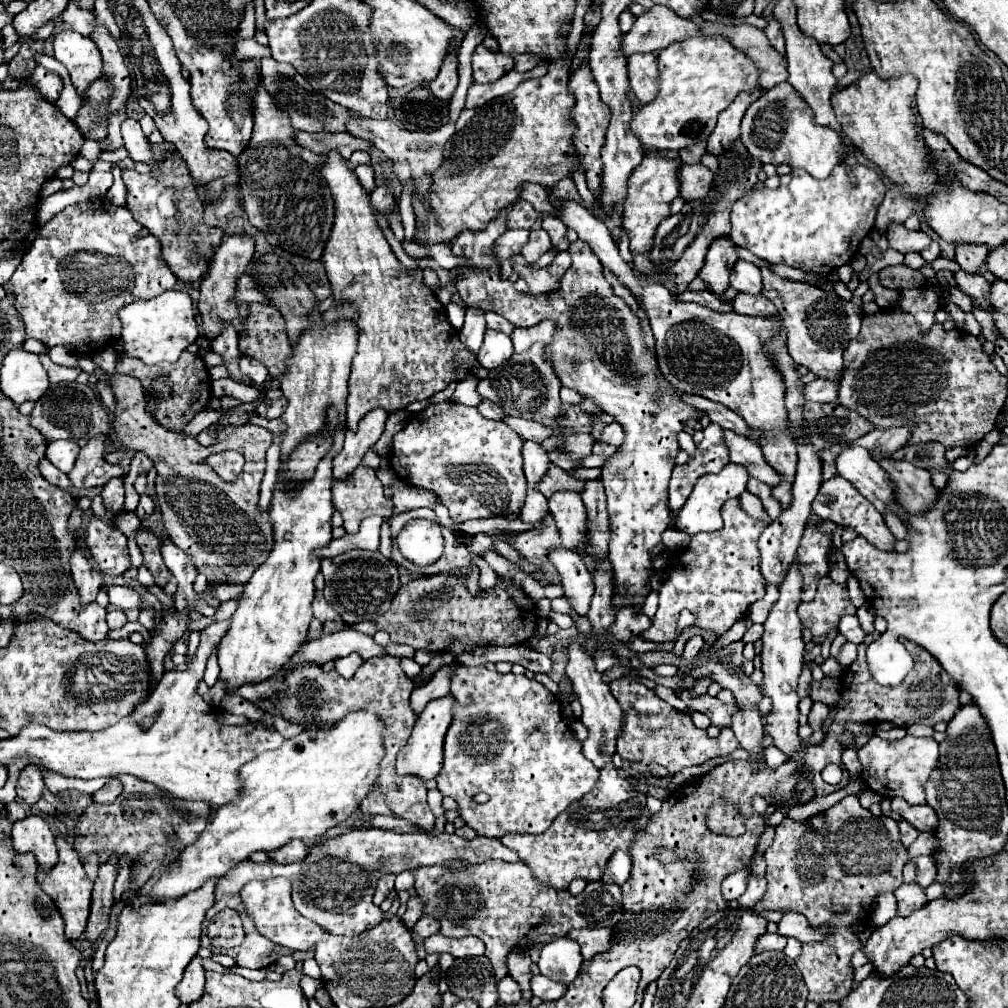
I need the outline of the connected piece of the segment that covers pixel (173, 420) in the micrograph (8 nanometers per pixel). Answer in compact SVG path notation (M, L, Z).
M183 350L181 358L173 364L153 364L153 366L147 366L139 358L131 358L123 354L117 362L117 372L129 374L141 380L145 402L147 402L147 412L161 426L173 432L183 432L183 428L195 418L195 414L199 414L201 410L207 410L209 406L209 400L211 400L209 370L205 362L197 354L191 354L189 350Z

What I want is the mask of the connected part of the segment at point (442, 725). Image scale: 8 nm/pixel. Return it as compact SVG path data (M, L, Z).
M447 694L443 698L431 700L425 706L425 710L417 716L417 722L407 744L397 754L397 774L417 774L423 780L431 780L439 774L443 766L443 740L453 722L453 704L455 704L453 694Z

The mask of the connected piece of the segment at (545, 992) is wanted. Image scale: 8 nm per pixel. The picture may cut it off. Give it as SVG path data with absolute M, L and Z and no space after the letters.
M539 974L539 976L533 976L531 990L533 990L533 996L541 998L543 1002L549 1002L549 1000L561 998L565 994L567 986L563 986L559 982L553 982L553 980L549 980L549 978L545 978L545 976Z

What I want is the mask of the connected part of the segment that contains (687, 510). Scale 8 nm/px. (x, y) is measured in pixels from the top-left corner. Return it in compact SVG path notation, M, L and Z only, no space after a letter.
M725 464L723 470L719 474L703 474L691 496L687 498L685 506L679 510L677 514L677 520L675 520L675 526L683 532L689 532L689 534L699 534L699 532L715 532L715 530L721 530L723 526L723 520L721 520L721 506L731 500L731 498L739 498L743 492L745 492L745 486L747 486L747 480L749 480L749 472L745 466L741 464Z

